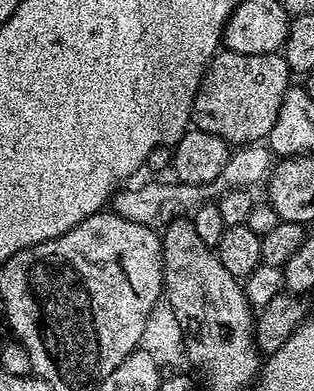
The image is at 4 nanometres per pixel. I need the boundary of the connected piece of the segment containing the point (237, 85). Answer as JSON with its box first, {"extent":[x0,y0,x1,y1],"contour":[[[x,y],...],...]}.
{"extent":[190,50,292,145],"contour":[[[219,50],[206,67],[194,108],[190,111],[193,126],[204,133],[216,133],[231,145],[258,145],[272,133],[280,105],[292,86],[292,72],[285,54],[249,55]]]}

